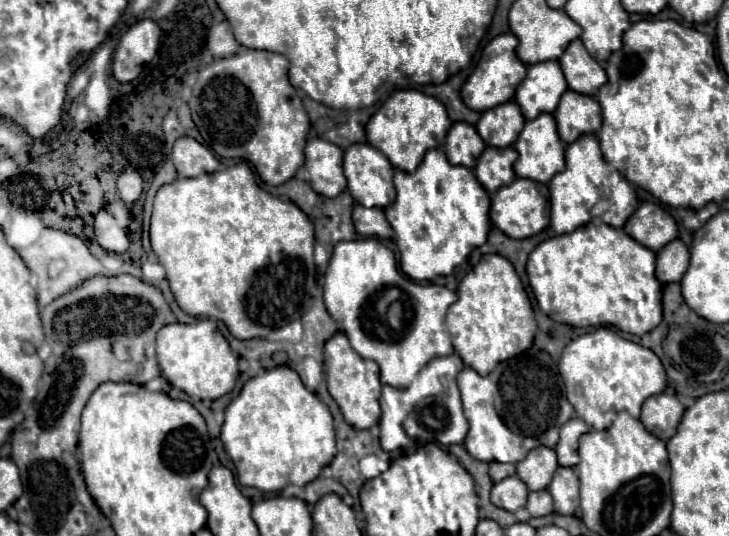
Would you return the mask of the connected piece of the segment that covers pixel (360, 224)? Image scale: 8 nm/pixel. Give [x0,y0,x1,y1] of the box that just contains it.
[352,205,394,239]

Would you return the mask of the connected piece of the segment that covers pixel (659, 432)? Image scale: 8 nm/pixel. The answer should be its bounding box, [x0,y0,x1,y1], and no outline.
[640,391,684,441]

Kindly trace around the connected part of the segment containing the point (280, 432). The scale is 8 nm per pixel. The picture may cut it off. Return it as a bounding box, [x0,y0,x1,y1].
[220,367,336,491]

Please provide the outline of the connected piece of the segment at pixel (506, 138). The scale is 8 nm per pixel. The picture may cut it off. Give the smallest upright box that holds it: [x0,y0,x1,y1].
[476,101,524,147]

